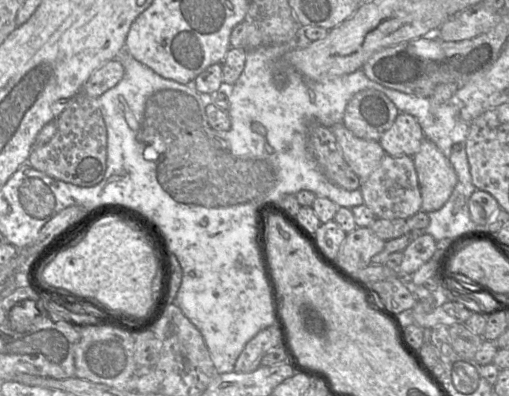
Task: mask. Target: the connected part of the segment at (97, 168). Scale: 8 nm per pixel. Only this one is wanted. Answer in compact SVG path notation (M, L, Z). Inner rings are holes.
M80 93L69 101L56 121L56 133L43 146L32 149L28 163L54 179L80 187L100 183L106 171L107 130L98 98Z

